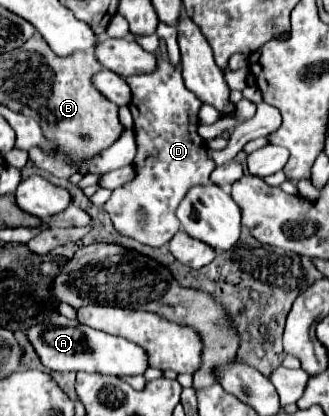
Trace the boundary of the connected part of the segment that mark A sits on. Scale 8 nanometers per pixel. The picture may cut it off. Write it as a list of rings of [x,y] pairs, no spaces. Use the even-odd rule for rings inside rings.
[[[56,317],[48,323],[30,327],[28,339],[38,351],[44,367],[52,371],[88,371],[88,373],[126,377],[126,375],[144,375],[144,371],[148,369],[148,355],[140,345],[124,337],[92,329],[66,317]]]

